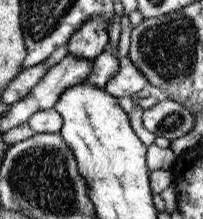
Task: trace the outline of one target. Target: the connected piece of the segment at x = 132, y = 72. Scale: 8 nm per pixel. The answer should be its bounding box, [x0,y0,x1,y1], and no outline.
[105,58,150,98]

